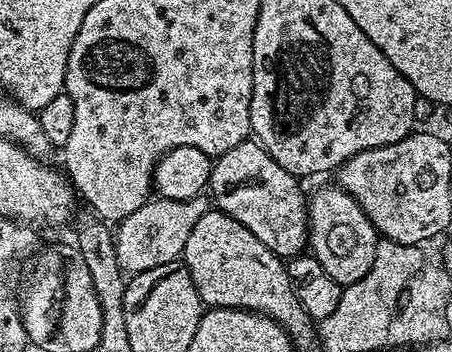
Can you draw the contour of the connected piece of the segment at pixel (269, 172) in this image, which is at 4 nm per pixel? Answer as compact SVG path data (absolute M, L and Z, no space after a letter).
M247 139L232 147L232 151L221 153L210 166L210 184L208 186L209 196L214 196L213 204L227 213L236 223L248 227L264 247L268 247L275 255L283 259L299 256L307 248L310 239L310 210L308 208L308 197L300 186L299 178L293 177L263 145L257 140Z

